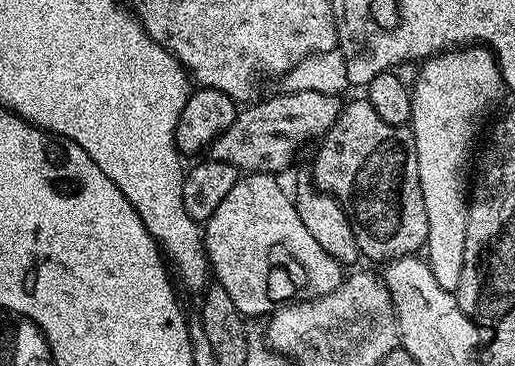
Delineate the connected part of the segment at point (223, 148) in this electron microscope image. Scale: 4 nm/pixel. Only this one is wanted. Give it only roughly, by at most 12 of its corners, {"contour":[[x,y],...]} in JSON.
{"contour":[[280,91],[210,146],[237,171],[280,175],[323,138],[341,98]]}

